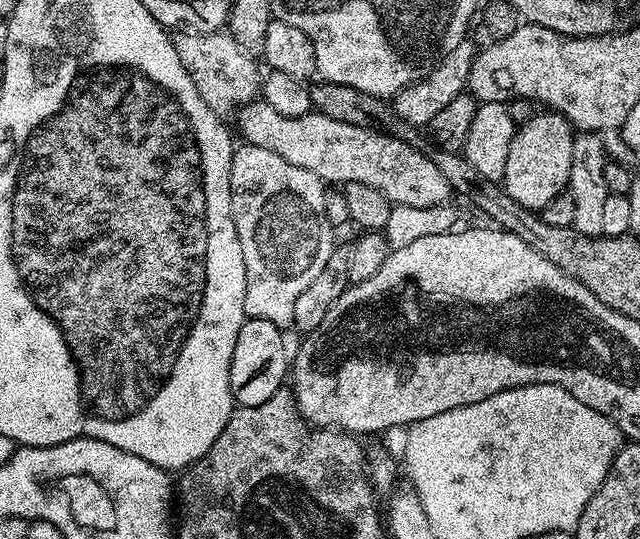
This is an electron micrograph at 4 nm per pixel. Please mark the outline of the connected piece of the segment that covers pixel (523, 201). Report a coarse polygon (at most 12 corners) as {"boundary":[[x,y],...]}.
{"boundary":[[553,111],[517,126],[501,186],[541,211],[567,192],[576,133]]}

